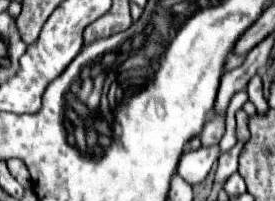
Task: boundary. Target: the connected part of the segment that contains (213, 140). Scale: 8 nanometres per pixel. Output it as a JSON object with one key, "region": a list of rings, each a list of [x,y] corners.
{"region":[[[212,116],[200,132],[200,142],[202,146],[214,146],[220,142],[222,134],[224,134],[224,116]]]}

